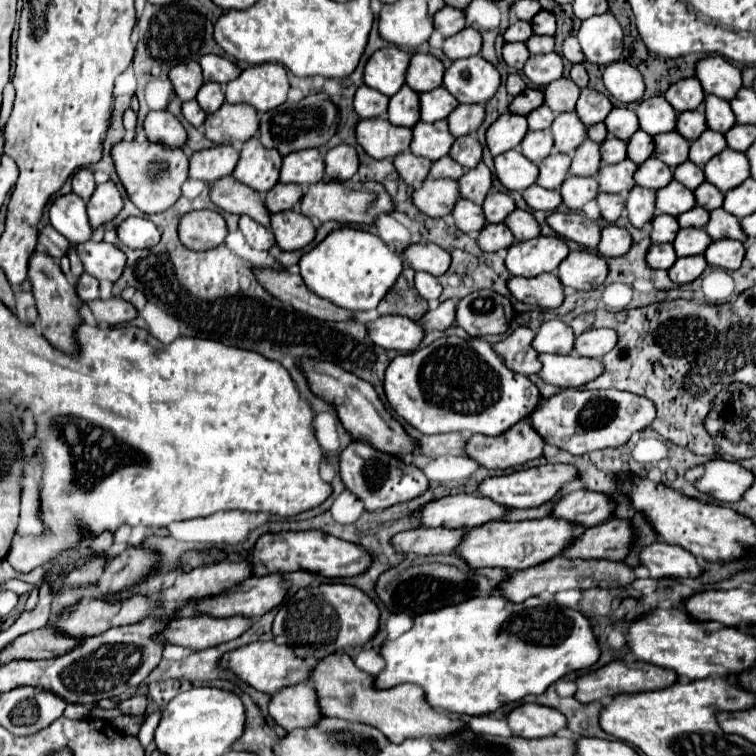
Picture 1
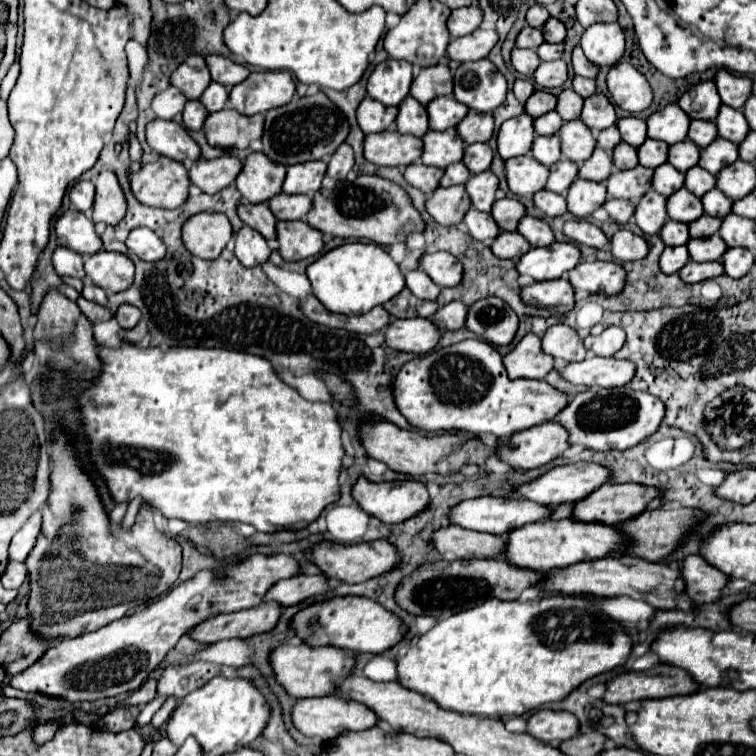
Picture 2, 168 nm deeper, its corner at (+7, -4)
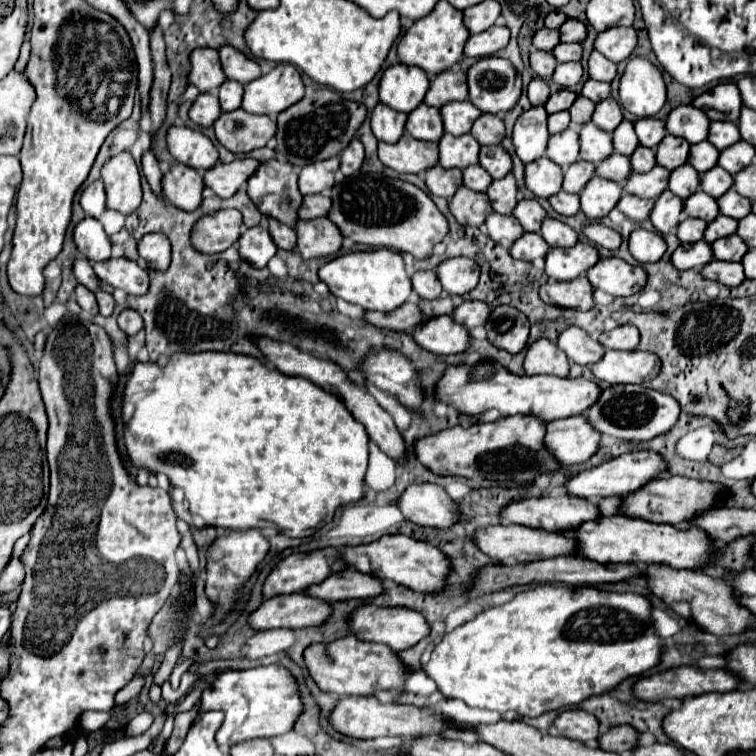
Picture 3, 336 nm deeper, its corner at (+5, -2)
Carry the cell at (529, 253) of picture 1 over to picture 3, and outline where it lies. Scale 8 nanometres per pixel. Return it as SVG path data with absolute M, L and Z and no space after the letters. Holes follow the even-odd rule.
M579 243L571 249L551 249L545 257L547 275L557 281L573 281L599 261L597 247Z

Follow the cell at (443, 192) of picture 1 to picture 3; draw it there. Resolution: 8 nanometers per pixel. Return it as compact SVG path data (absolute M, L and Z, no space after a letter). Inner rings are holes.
M459 187L455 197L449 199L449 209L461 225L481 227L489 213L493 213L487 193L477 193L467 187Z

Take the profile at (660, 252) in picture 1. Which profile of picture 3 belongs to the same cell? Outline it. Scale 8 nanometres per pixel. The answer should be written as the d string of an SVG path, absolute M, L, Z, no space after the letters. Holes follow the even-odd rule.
M699 241L695 245L681 243L673 253L671 261L677 269L701 269L703 265L713 261L713 249L707 241Z

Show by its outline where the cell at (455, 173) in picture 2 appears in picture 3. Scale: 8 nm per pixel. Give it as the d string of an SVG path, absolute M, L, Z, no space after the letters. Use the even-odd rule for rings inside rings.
M471 165L471 167L463 169L463 185L473 191L487 191L491 181L493 181L493 177L479 165Z

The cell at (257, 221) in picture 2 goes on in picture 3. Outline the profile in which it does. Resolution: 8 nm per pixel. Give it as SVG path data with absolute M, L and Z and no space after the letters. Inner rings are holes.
M269 217L269 233L271 233L271 237L279 249L285 249L285 251L295 249L295 245L297 245L295 229L291 229L291 227L283 225L281 221L275 221Z

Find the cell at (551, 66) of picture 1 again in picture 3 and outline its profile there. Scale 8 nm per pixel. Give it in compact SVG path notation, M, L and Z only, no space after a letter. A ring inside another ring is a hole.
M559 63L559 69L555 69L551 81L569 89L569 87L577 85L581 81L581 77L583 77L581 63Z

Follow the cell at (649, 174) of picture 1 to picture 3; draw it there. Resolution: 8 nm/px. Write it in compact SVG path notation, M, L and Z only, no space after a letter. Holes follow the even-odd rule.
M687 163L671 173L669 191L679 195L681 199L687 199L687 197L691 197L691 193L695 193L699 189L699 181L701 181L699 173L695 169L691 169L691 165Z

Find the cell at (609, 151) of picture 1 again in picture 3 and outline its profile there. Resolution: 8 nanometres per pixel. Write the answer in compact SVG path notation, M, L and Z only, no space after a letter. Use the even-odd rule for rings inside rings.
M639 145L635 149L635 153L631 155L631 165L633 165L633 171L647 173L649 169L653 169L657 165L657 161L655 161L655 149Z

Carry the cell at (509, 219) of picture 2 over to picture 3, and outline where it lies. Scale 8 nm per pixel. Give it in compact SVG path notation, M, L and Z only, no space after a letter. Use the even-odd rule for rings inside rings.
M523 199L519 201L519 205L515 207L515 213L513 213L519 223L523 225L525 231L541 231L541 223L543 219L547 217L545 209L539 205L537 199Z

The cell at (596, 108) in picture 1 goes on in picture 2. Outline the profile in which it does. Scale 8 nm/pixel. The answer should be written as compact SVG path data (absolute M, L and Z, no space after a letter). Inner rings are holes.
M595 93L585 99L583 111L581 111L581 121L597 135L599 131L611 127L617 121L617 115L615 115L611 101L605 95Z

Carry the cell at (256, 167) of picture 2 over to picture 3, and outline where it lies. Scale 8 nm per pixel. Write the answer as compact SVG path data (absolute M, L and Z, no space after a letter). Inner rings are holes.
M271 159L261 163L255 175L247 181L247 195L265 217L273 217L289 227L299 221L303 195L297 187L297 171L289 163Z

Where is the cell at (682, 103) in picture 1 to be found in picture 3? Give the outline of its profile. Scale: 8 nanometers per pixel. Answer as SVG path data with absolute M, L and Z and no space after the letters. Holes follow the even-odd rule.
M721 83L711 93L703 93L693 101L695 107L703 109L711 121L733 121L737 123L743 101L735 83Z

